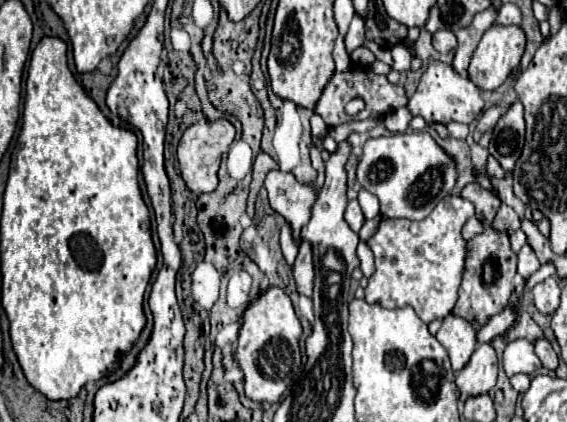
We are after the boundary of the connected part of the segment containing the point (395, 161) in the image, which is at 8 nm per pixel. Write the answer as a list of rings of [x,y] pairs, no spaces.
[[[411,122],[405,132],[387,134],[379,138],[369,138],[363,146],[363,158],[357,166],[357,180],[369,192],[373,192],[381,202],[381,214],[385,218],[409,218],[409,220],[423,220],[429,212],[441,202],[455,186],[457,180],[457,164],[455,160],[431,138],[429,126],[427,130],[413,130]]]

